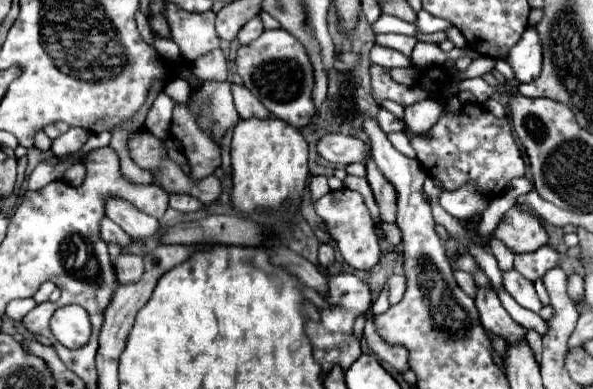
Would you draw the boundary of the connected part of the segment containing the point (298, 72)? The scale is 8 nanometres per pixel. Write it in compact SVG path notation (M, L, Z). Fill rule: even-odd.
M283 28L265 30L257 40L239 48L235 64L243 86L249 88L275 118L297 128L303 128L311 122L309 118L315 112L313 64L309 60L309 54L305 52L305 46L297 38L293 38L293 34Z

